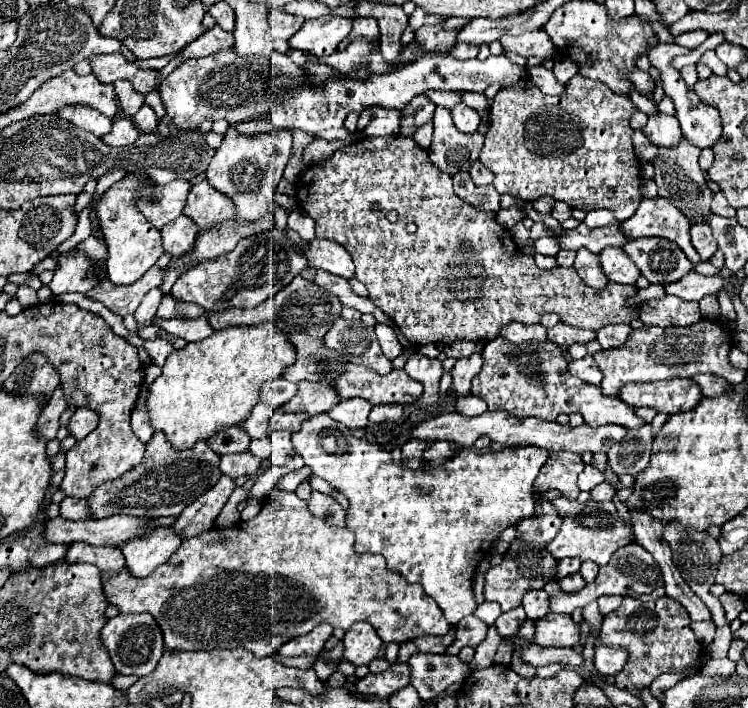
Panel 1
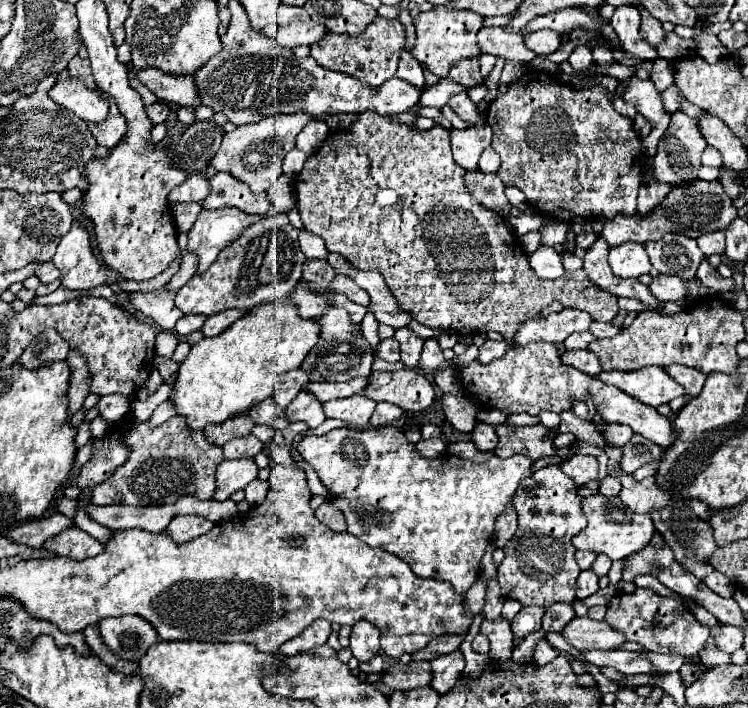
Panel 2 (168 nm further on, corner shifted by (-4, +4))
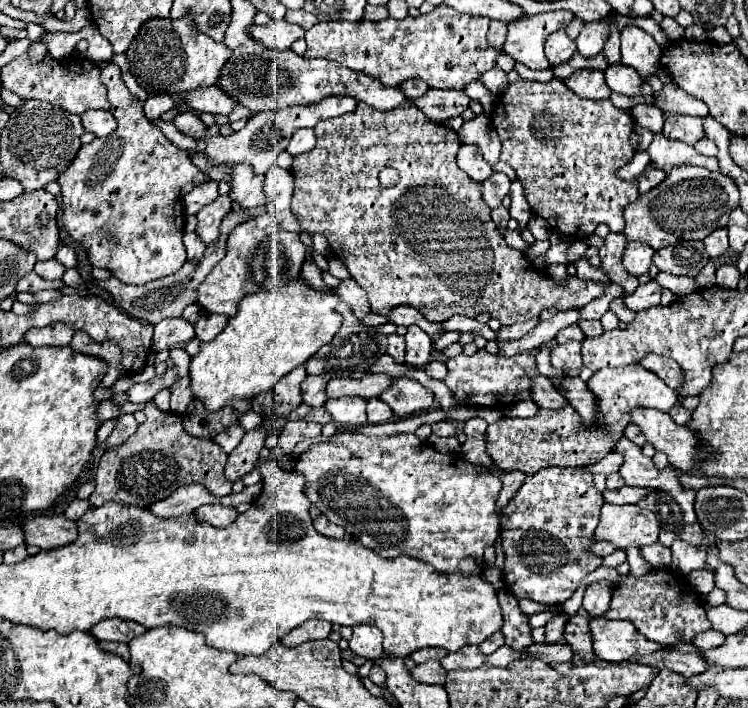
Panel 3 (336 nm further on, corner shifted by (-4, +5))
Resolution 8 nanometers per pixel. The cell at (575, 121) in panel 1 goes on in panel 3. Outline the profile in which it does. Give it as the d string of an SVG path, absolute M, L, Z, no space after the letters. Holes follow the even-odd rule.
M519 78L517 82L509 84L505 94L499 96L497 110L493 112L493 126L503 144L501 160L505 160L517 172L533 214L545 218L553 230L575 238L593 234L601 222L605 222L611 232L623 230L623 208L629 202L635 202L639 196L637 180L627 182L617 176L617 170L629 164L635 154L631 146L633 120L625 110L615 108L611 100L593 102L579 98L559 78L549 82L529 82Z

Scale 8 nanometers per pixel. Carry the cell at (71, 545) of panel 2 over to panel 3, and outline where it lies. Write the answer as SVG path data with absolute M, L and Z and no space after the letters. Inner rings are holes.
M63 514L31 518L23 528L27 544L35 544L41 550L53 550L77 540L77 522L67 520Z

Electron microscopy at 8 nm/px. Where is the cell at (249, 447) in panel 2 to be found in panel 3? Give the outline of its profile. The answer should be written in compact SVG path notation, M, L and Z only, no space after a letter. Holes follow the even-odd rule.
M237 426L237 428L229 428L229 432L221 432L221 436L215 436L213 440L215 440L227 454L231 454L231 452L237 448L237 444L241 442L243 436L245 436L245 430L243 430L241 426Z

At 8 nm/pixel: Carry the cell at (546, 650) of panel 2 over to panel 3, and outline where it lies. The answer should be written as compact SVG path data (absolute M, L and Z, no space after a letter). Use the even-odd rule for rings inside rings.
M557 616L551 622L547 622L547 626L545 626L545 642L547 644L561 642L561 628L565 626L565 620L567 620L567 616Z

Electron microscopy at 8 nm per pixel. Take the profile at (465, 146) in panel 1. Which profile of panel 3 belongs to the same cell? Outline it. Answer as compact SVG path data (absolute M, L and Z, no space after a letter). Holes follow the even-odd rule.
M463 144L457 152L457 166L461 170L465 170L469 174L469 178L473 180L485 180L493 168L489 164L485 164L483 156L481 156L481 150L475 146L475 144Z

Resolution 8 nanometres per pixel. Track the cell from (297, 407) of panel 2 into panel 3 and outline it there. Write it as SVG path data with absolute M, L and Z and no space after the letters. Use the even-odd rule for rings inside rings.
M307 376L305 378L305 382L301 384L301 394L303 394L303 402L309 408L319 410L327 402L325 384L327 384L327 378L323 378L323 376Z

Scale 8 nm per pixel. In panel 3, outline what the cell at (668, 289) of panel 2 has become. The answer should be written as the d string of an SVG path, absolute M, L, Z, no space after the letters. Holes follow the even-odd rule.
M649 280L647 284L639 284L631 296L625 296L625 306L635 312L651 306L659 306L661 292L663 292L663 286L659 286L657 280Z

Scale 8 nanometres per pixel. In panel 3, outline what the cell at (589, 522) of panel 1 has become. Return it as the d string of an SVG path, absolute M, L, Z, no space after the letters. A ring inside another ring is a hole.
M605 502L593 540L607 540L617 550L627 550L627 546L655 544L657 536L659 522L653 512L643 510L637 504L615 506Z

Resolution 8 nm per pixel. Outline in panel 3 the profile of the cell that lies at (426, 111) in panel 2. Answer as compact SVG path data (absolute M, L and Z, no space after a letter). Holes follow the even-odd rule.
M487 112L479 114L471 122L465 122L457 131L462 144L477 144L483 152L483 158L487 164L495 166L499 162L501 154L501 140L493 128L491 116Z

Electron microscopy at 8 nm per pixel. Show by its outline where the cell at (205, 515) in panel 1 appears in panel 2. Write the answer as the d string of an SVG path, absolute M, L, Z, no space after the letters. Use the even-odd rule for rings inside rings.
M241 457L233 461L223 461L217 467L217 491L213 499L225 501L231 497L231 493L245 489L253 479L257 479L257 465L253 457Z

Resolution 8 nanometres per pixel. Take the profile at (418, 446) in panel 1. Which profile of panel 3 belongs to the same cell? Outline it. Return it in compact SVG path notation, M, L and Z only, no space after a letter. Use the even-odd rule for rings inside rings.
M441 420L437 424L431 424L431 428L433 428L433 434L437 434L437 436L455 436L457 434L457 428L451 420Z

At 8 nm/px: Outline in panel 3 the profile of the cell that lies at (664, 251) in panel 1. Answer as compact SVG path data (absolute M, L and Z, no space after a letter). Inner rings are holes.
M677 242L675 246L665 246L653 254L653 264L661 272L697 276L699 270L709 260L703 242Z

